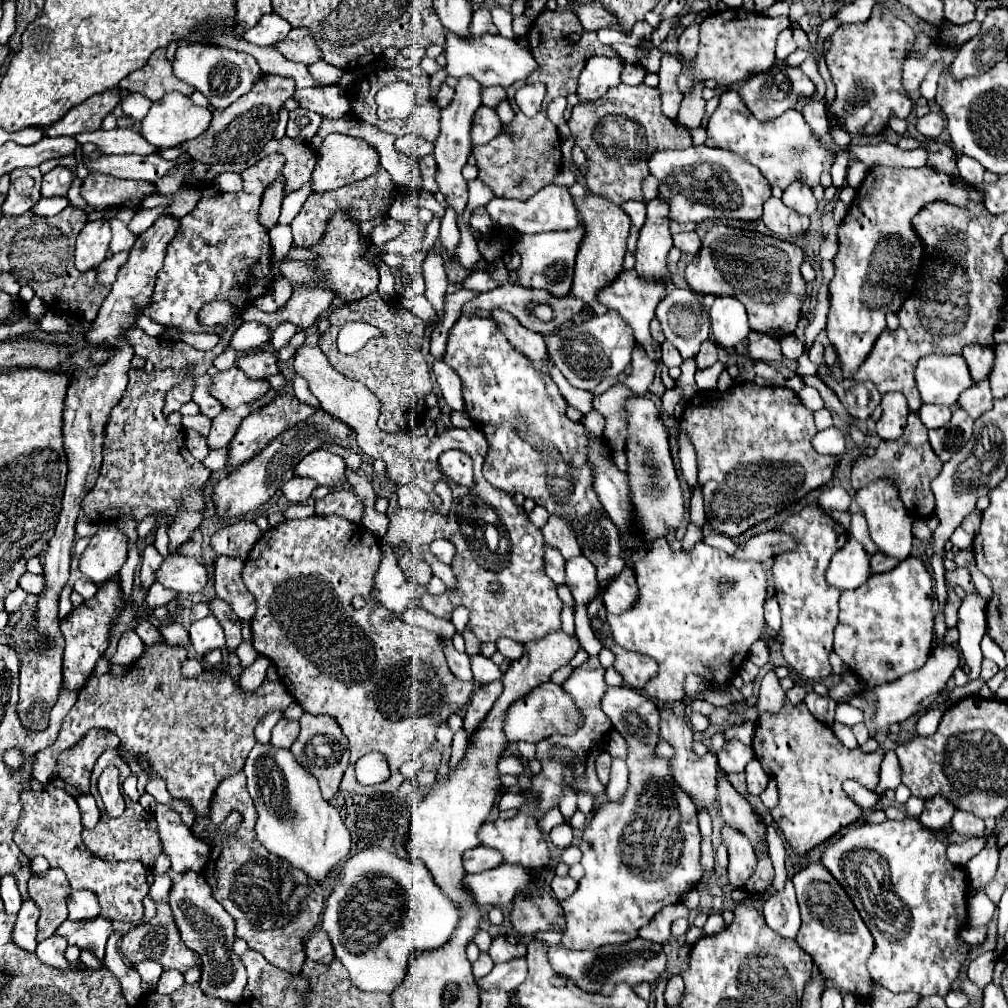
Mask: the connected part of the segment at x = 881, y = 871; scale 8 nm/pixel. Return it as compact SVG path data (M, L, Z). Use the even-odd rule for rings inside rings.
M903 819L903 821L885 821L881 825L861 825L861 827L851 827L847 829L845 837L841 837L837 843L833 843L831 847L825 849L823 857L821 857L821 863L829 869L829 873L833 873L833 877L843 885L843 889L849 893L851 901L855 903L859 915L863 917L867 929L871 931L873 935L873 941L875 941L875 949L871 953L871 957L867 959L867 969L871 971L871 977L873 981L881 983L885 989L893 991L893 993L907 993L907 991L915 991L919 993L921 997L927 997L927 995L941 995L945 997L953 985L953 981L957 979L959 975L959 969L963 965L963 961L967 959L967 953L971 949L969 943L965 943L961 939L961 929L967 927L967 891L969 891L969 881L967 881L967 873L963 867L959 865L953 865L949 859L947 859L947 847L951 843L951 825L947 825L947 829L941 829L941 831L931 831L931 829L923 829L923 825L919 825L917 819ZM861 889L867 889L867 895L861 895Z

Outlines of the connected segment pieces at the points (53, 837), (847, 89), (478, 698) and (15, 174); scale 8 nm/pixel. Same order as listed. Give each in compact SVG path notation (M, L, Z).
M33 781L33 787L23 791L23 817L15 831L15 843L29 857L43 855L51 867L61 867L73 889L89 889L101 901L101 917L111 921L139 923L143 919L143 897L153 883L151 869L139 865L139 861L103 861L95 857L81 839L81 813L75 799L63 789L41 785Z
M875 3L871 17L865 23L841 23L839 29L831 35L829 51L825 53L827 67L831 71L833 83L837 87L837 95L833 101L833 107L827 107L829 121L837 123L841 129L845 129L849 135L879 135L887 125L889 119L895 117L909 117L913 111L913 101L907 97L907 91L901 83L903 73L903 61L915 53L915 33L913 29L895 17L889 9L885 9L881 3Z
M493 681L493 683L487 683L487 685L477 687L477 691L473 693L473 697L469 701L467 713L465 713L467 735L471 735L477 729L477 725L483 721L483 717L489 713L489 709L493 707L495 699L501 693L501 689L503 689L501 681Z
M23 167L11 171L11 187L3 203L3 215L23 215L41 199L41 179L39 167Z

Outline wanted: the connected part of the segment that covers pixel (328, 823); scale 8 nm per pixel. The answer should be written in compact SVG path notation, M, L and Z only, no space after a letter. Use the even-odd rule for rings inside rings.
M257 743L245 763L247 789L255 801L259 821L257 821L257 839L267 847L267 851L289 861L293 867L307 873L317 883L323 883L327 873L337 867L349 855L349 831L339 815L339 811L329 805L319 791L319 785L303 765L299 765L289 749L275 749L271 743Z

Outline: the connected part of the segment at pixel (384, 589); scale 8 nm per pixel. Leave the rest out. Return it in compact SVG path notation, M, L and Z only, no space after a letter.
M381 545L381 565L379 573L375 577L375 597L377 601L395 613L405 613L411 605L411 597L415 589L407 583L407 577L403 575L397 555L389 545Z

